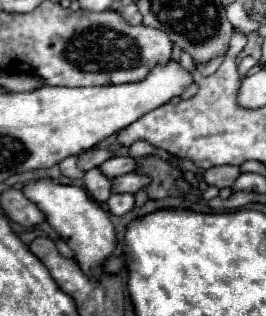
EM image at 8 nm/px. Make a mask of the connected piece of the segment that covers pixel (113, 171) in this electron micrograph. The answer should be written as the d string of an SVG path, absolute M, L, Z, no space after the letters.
M117 156L117 158L111 158L107 160L105 164L99 166L101 172L109 178L117 178L121 174L127 174L127 172L133 172L137 168L137 160L131 158L131 156Z

